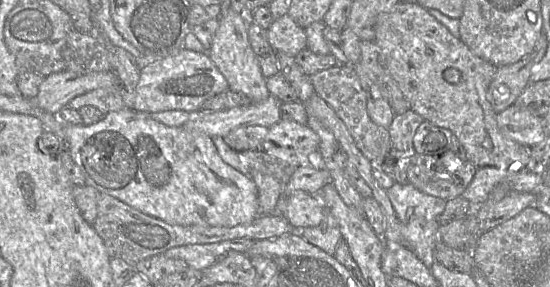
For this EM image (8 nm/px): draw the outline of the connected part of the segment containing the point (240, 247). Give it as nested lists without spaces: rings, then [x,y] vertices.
[[[234,239],[213,244],[185,245],[171,248],[163,254],[167,258],[181,259],[194,269],[204,270],[219,262],[231,251],[246,254],[254,242],[255,240],[251,239]]]

